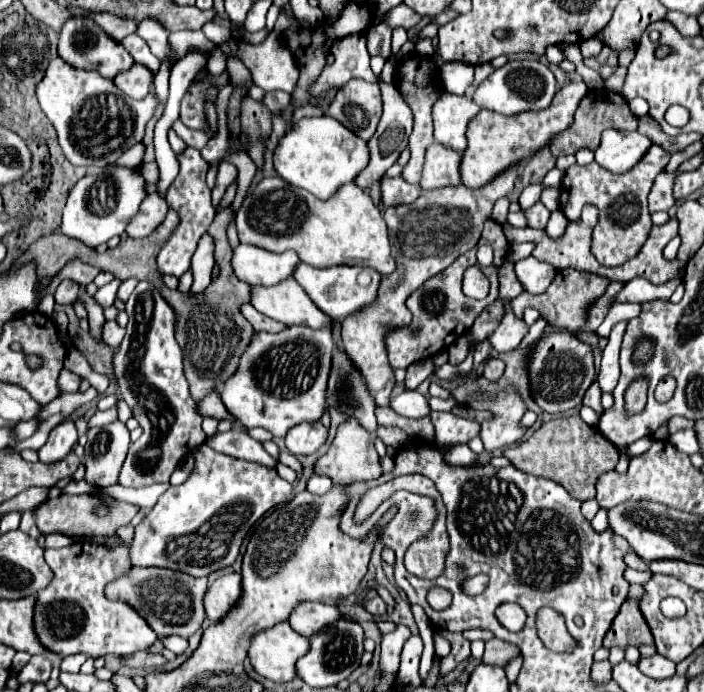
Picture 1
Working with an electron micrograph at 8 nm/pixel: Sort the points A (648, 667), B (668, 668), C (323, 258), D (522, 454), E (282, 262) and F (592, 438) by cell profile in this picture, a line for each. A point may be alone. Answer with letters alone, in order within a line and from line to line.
A B
C
D F
E

